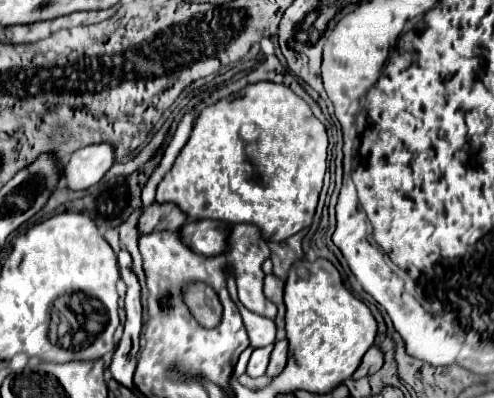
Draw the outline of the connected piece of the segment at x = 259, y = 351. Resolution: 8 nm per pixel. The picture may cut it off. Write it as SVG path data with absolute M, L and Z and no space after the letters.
M272 344L264 346L264 348L256 348L254 354L252 354L252 358L250 358L250 362L248 362L246 374L252 376L252 378L264 376L266 368L268 368L268 362L270 362L270 352L272 352Z

